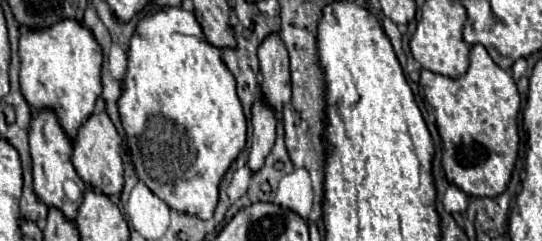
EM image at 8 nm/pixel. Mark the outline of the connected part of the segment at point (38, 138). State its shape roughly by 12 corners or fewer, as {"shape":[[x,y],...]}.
{"shape":[[52,111],[34,113],[30,153],[34,193],[68,221],[78,203],[64,195],[72,179],[84,191],[72,143]]}

